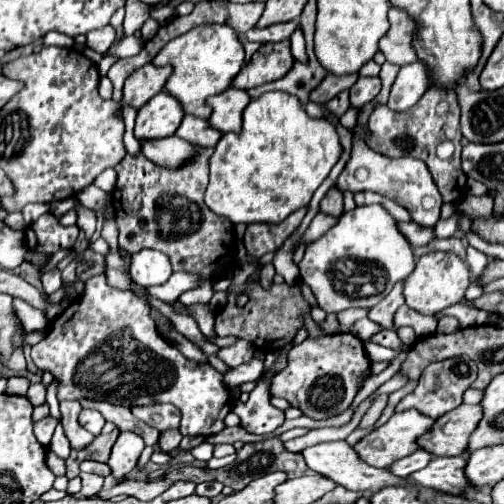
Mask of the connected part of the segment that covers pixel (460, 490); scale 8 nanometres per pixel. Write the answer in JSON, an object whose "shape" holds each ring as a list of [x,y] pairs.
{"shape":[[[467,455],[459,457],[433,457],[433,461],[415,473],[411,479],[423,487],[449,493],[449,495],[463,495],[467,487],[473,487],[463,469],[467,465]]]}

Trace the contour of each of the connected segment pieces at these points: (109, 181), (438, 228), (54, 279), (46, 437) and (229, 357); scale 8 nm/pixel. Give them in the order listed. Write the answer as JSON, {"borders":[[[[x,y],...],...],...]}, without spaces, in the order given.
{"borders":[[[[105,169],[103,173],[99,173],[99,175],[95,177],[93,185],[99,187],[99,189],[103,189],[103,191],[111,191],[113,185],[115,185],[115,181],[117,181],[117,173],[115,173],[113,169]]],[[[457,211],[453,217],[445,219],[445,221],[439,221],[435,227],[433,227],[433,235],[435,239],[443,239],[443,237],[451,237],[455,231],[457,231],[457,219],[461,217],[461,213]]],[[[51,269],[51,271],[45,271],[41,275],[41,283],[43,283],[43,291],[47,295],[51,295],[53,291],[57,291],[61,287],[61,271],[59,269]]],[[[47,417],[47,419],[43,419],[43,421],[39,421],[39,423],[35,425],[35,437],[37,437],[37,441],[39,441],[43,447],[49,447],[55,427],[57,427],[57,421],[51,419],[51,417]]],[[[237,339],[233,345],[229,347],[221,347],[217,357],[227,363],[229,367],[235,367],[235,365],[241,365],[241,363],[247,363],[251,361],[251,355],[255,351],[255,345],[251,345],[249,341],[243,341],[243,339]]]]}

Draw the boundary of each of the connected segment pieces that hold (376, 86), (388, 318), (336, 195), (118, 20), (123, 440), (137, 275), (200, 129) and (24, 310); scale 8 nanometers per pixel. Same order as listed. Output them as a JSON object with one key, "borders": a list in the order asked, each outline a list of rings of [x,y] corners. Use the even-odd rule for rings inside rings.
{"borders":[[[[359,77],[357,83],[349,89],[351,91],[351,107],[361,109],[365,103],[377,97],[381,89],[381,79],[379,77]]],[[[399,281],[399,283],[391,289],[391,293],[389,293],[379,305],[375,305],[375,307],[369,309],[369,315],[367,315],[367,317],[369,317],[373,323],[381,325],[383,329],[393,329],[393,315],[395,315],[395,311],[405,303],[401,291],[403,291],[403,283]]],[[[331,187],[327,195],[321,201],[321,211],[333,217],[339,217],[343,213],[343,193],[337,187]]],[[[119,9],[117,13],[113,13],[113,17],[111,17],[111,21],[109,21],[109,25],[115,29],[115,33],[117,33],[117,37],[115,37],[115,41],[121,41],[123,37],[125,37],[125,33],[123,33],[123,9]]],[[[121,433],[119,435],[117,443],[113,445],[111,457],[109,457],[109,467],[111,467],[111,473],[117,481],[125,479],[131,473],[131,469],[135,469],[143,447],[145,447],[145,443],[139,435],[135,435],[135,433]]],[[[143,249],[135,253],[129,271],[133,281],[145,289],[151,285],[163,285],[173,273],[169,257],[153,249]]],[[[185,115],[181,127],[177,129],[177,137],[199,145],[199,147],[215,147],[221,139],[221,133],[209,125],[209,121],[199,119],[195,115]]],[[[15,299],[13,305],[19,313],[19,319],[23,319],[23,325],[25,325],[27,331],[45,331],[47,319],[41,311],[33,309],[31,305],[25,305],[25,301],[21,301],[21,299]]]]}

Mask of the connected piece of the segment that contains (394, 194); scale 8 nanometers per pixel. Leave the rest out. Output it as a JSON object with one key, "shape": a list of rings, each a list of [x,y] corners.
{"shape":[[[353,139],[351,159],[345,165],[343,173],[339,175],[337,187],[341,191],[351,191],[351,193],[375,191],[375,193],[399,203],[401,207],[405,207],[411,213],[411,219],[423,227],[433,227],[439,221],[439,211],[441,211],[443,201],[441,201],[441,193],[437,191],[437,187],[431,179],[427,165],[413,157],[399,157],[399,159],[383,157],[383,155],[371,151],[359,139]]]}

